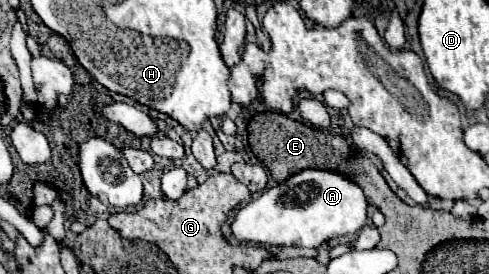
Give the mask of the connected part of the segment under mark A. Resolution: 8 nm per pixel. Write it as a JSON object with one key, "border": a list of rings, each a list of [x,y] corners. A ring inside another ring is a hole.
{"border":[[[302,169],[266,189],[236,213],[232,233],[238,241],[264,247],[318,247],[330,239],[356,235],[368,219],[368,201],[358,183],[334,169]]]}

